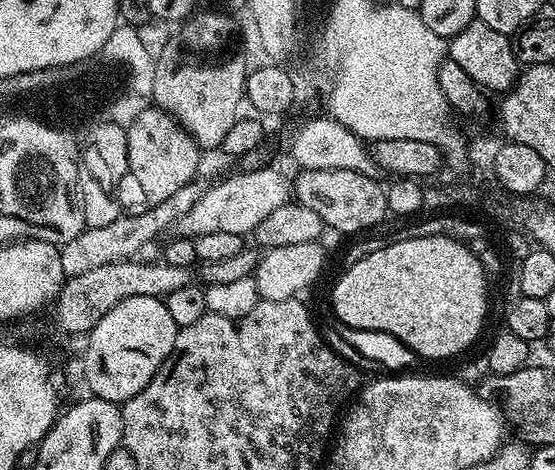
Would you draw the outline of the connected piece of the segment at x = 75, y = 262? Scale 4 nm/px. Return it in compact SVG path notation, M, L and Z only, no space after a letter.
M192 180L185 188L181 188L168 199L161 200L155 205L148 205L147 210L140 214L124 213L113 224L105 224L105 228L93 228L88 226L82 230L73 240L69 240L59 251L61 256L61 268L67 278L81 276L81 272L90 272L93 268L101 268L101 264L113 264L114 262L126 262L134 259L135 254L142 246L147 246L162 230L167 230L178 223L179 218L202 196L205 189L204 183Z

